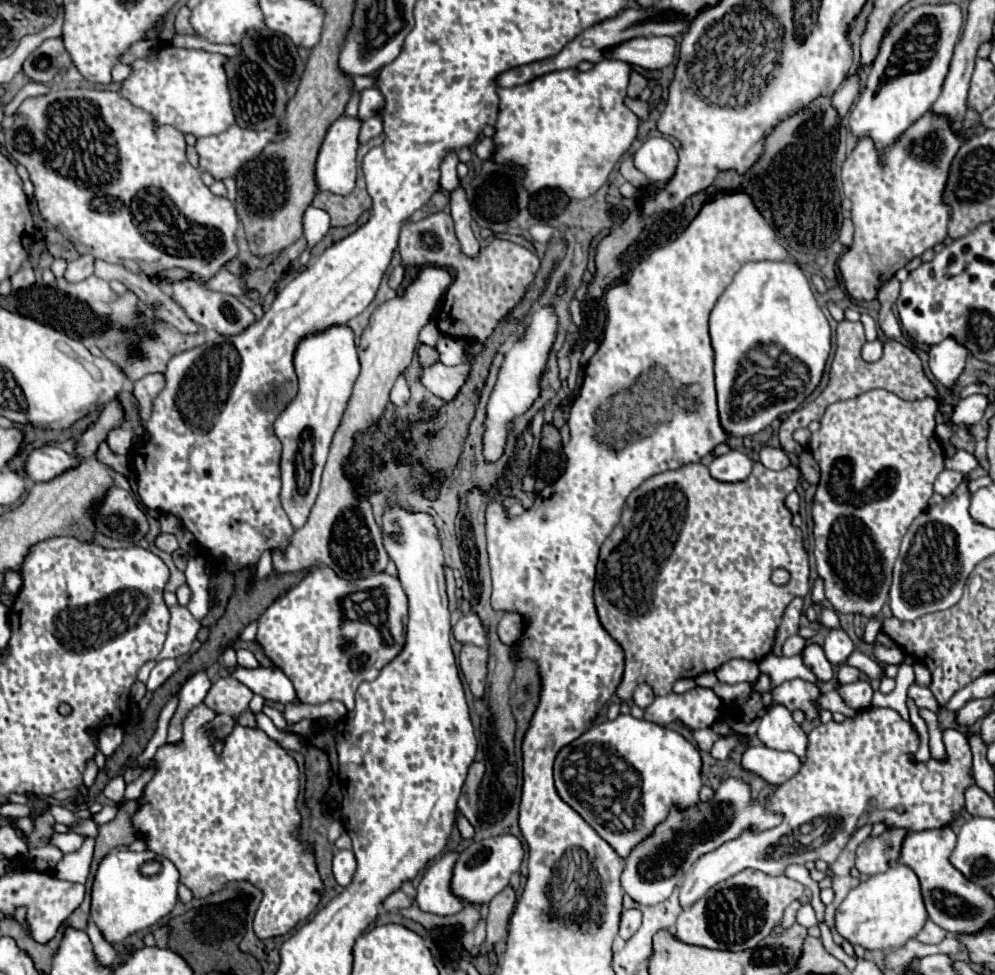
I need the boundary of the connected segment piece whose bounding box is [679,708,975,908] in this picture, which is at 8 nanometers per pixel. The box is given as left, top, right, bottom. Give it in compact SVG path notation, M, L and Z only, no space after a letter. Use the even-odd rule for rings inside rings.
M869 708L861 710L855 720L847 718L845 722L827 722L817 724L807 734L807 760L797 776L791 780L779 784L775 792L771 794L771 800L767 802L769 808L775 808L775 812L783 812L783 824L779 828L771 828L767 832L759 834L743 834L733 842L723 844L711 854L705 854L699 858L699 862L685 874L683 884L679 886L679 904L681 908L693 906L701 896L707 894L709 888L715 884L735 876L741 870L759 870L769 876L781 876L789 864L805 864L807 860L825 860L829 866L839 858L841 850L845 848L847 840L853 836L853 832L863 824L875 824L879 820L885 820L887 826L899 826L899 828L911 828L913 832L929 830L929 828L943 828L953 818L959 816L961 808L965 806L963 790L975 780L971 780L971 748L965 736L959 730L945 730L943 742L947 750L947 762L929 760L925 764L913 764L909 760L909 754L917 752L919 748L919 736L915 728L911 728L909 722L905 722L895 710L891 708ZM931 774L937 774L941 778L939 784L933 784L935 790L921 792L923 782Z

